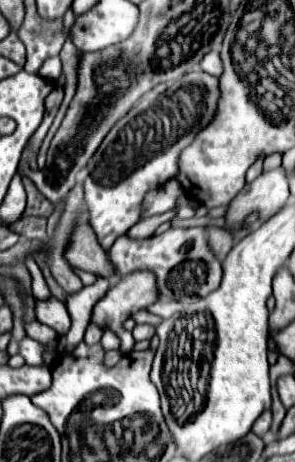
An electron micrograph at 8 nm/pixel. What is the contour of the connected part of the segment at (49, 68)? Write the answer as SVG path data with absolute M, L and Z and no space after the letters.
M51 57L51 59L47 59L47 61L43 63L41 71L39 71L41 77L45 77L45 79L53 79L53 81L57 81L59 73L61 73L61 59L59 59L59 57Z

